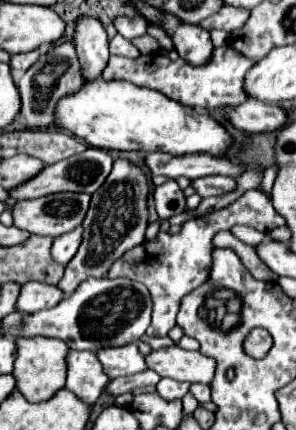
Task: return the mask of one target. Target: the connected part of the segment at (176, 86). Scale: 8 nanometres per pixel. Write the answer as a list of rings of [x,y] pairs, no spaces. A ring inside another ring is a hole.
[[[225,45],[225,47],[219,47],[213,51],[213,57],[211,57],[209,65],[205,65],[205,67],[193,67],[183,59],[171,61],[159,53],[139,55],[137,59],[111,55],[101,77],[105,81],[125,79],[139,87],[157,89],[163,95],[167,95],[169,99],[179,101],[189,107],[195,107],[195,109],[199,109],[199,107],[201,109],[223,109],[223,107],[237,107],[247,101],[247,95],[243,91],[243,79],[251,65],[253,65],[251,59],[245,59],[243,55],[231,51],[231,47]]]

